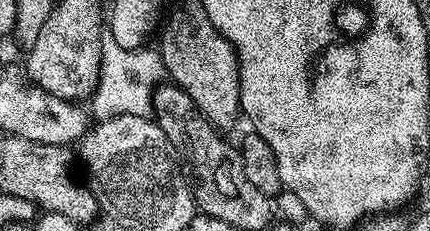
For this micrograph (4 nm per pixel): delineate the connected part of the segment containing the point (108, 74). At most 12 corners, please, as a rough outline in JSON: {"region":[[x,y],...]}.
{"region":[[101,37],[97,120],[149,116],[160,51]]}

